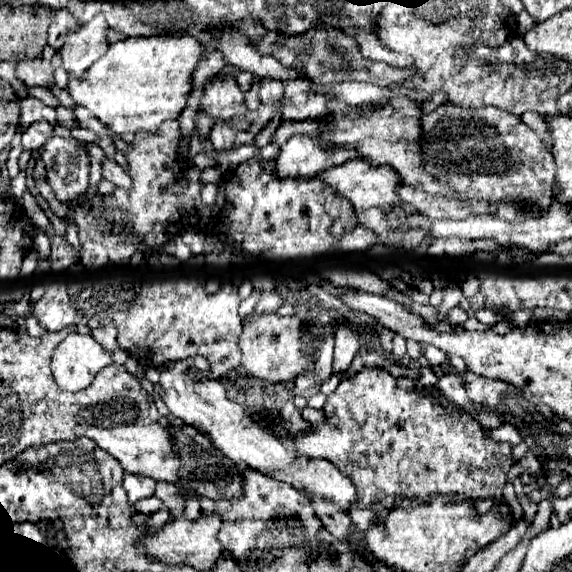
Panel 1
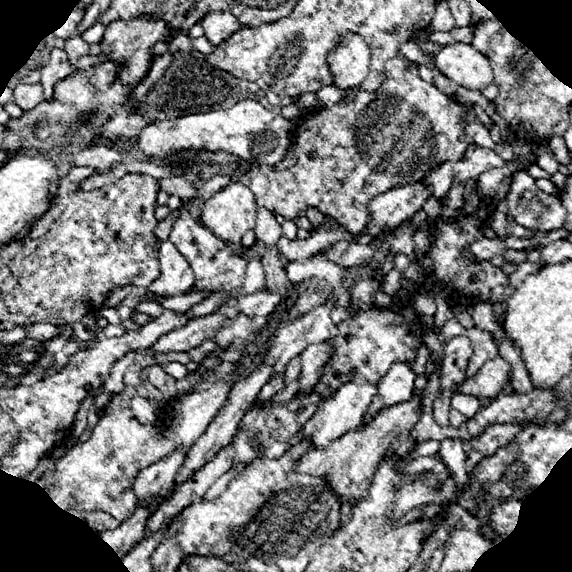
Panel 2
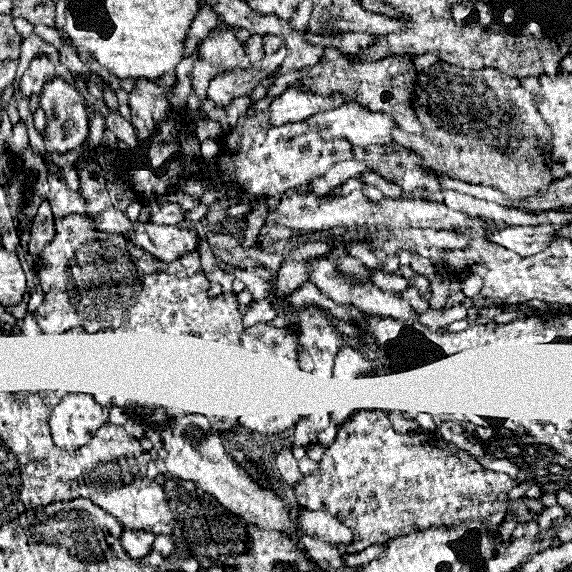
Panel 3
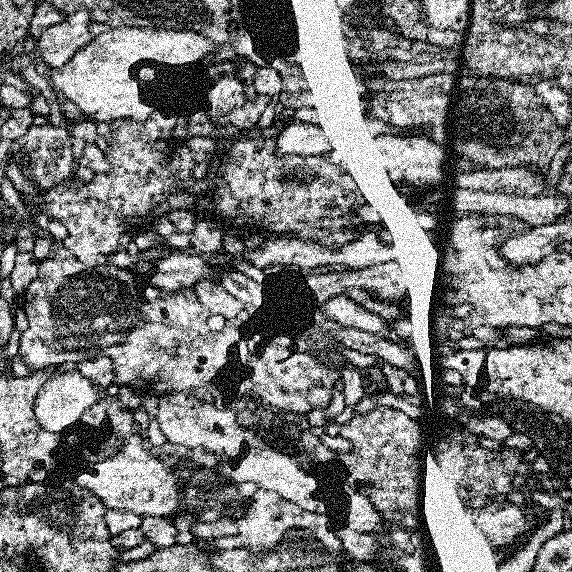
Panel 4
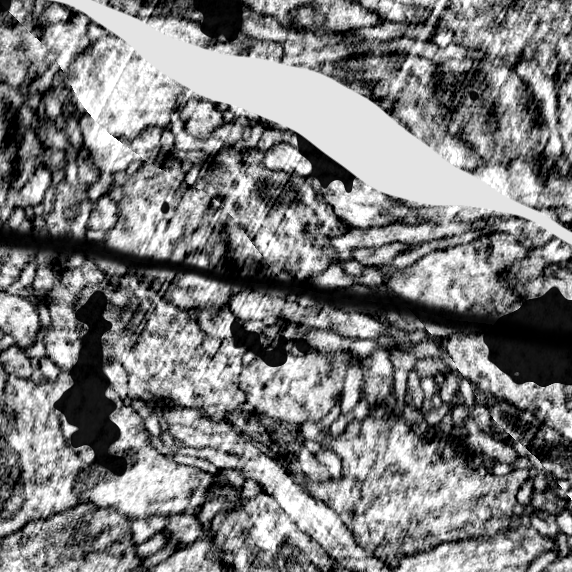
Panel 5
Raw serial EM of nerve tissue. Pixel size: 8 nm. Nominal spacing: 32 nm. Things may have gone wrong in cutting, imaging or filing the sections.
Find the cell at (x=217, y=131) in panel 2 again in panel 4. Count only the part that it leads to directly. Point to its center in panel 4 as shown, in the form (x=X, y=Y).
(x=188, y=415)

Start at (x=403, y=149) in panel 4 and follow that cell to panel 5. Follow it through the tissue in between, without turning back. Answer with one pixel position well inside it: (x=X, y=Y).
(x=365, y=205)

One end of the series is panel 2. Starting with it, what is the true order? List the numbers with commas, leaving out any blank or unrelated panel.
2, 3, 1, 4, 5

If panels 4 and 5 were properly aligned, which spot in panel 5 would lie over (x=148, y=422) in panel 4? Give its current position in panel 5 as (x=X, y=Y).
(x=159, y=432)

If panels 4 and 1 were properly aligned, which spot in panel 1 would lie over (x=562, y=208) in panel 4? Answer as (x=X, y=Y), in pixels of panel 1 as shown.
(x=567, y=236)

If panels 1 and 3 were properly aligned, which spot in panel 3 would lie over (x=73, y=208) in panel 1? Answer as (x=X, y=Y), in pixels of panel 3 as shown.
(x=73, y=158)

